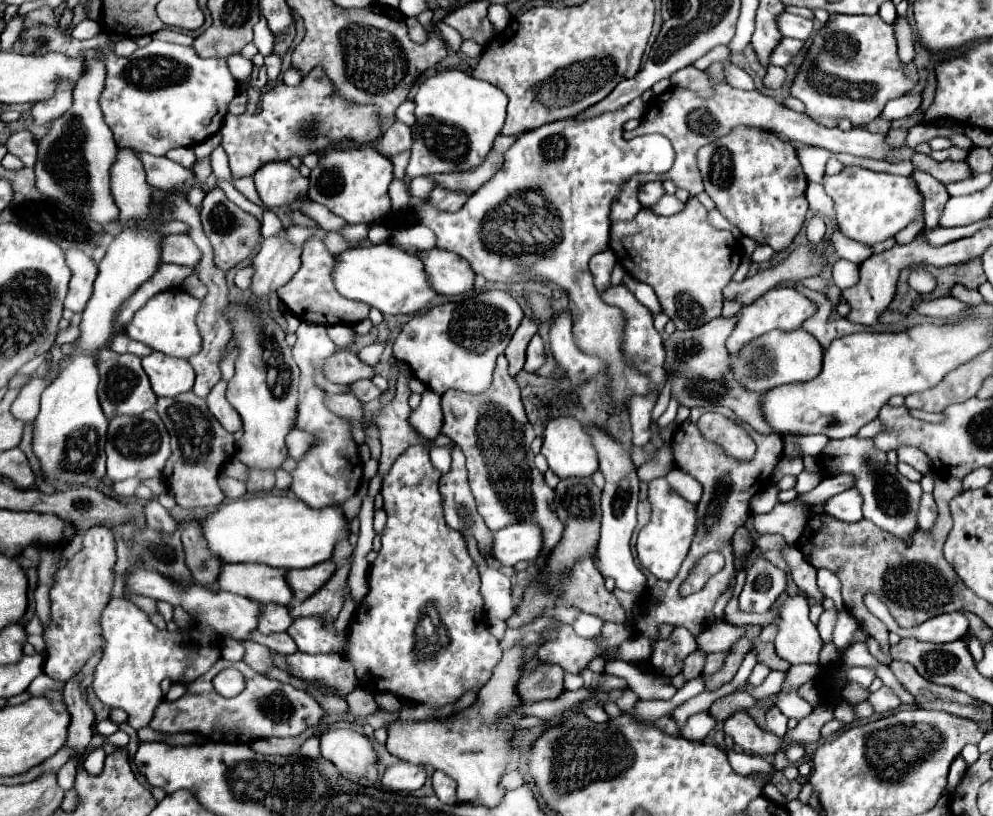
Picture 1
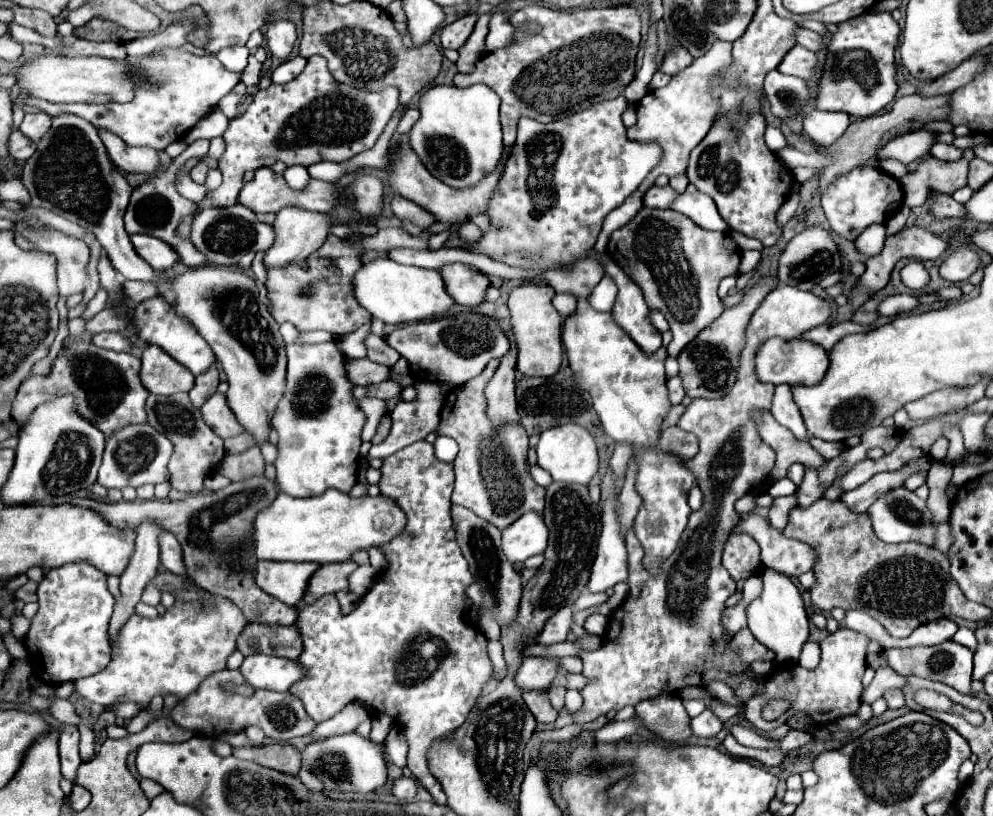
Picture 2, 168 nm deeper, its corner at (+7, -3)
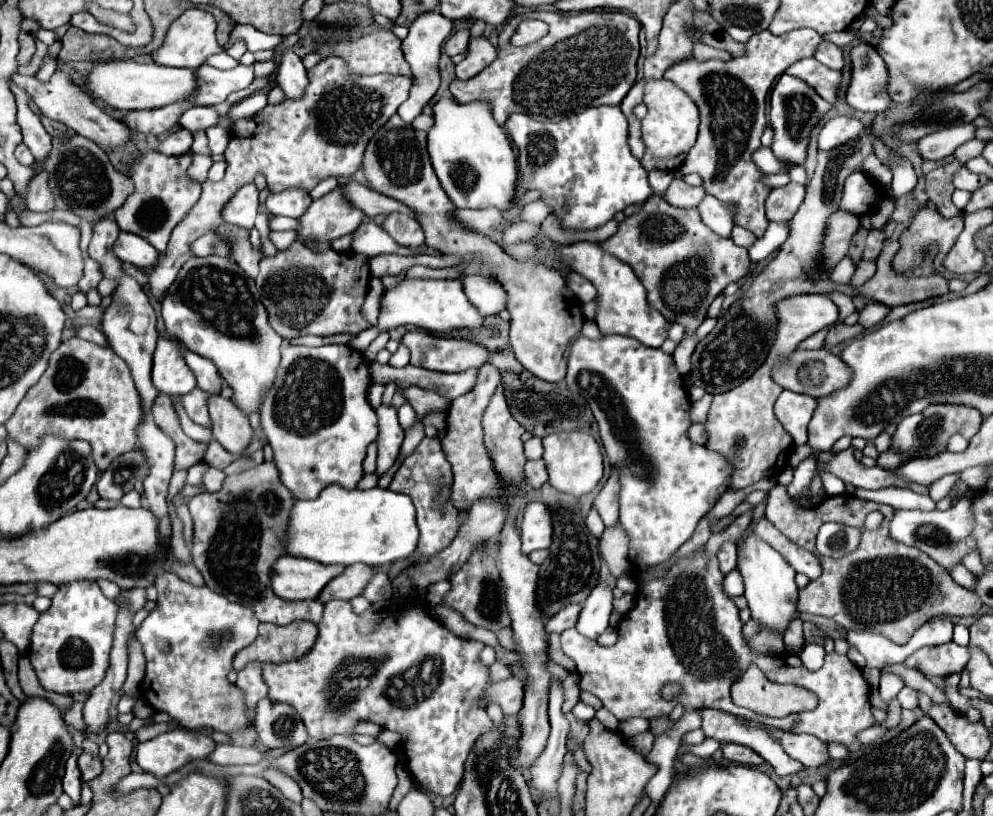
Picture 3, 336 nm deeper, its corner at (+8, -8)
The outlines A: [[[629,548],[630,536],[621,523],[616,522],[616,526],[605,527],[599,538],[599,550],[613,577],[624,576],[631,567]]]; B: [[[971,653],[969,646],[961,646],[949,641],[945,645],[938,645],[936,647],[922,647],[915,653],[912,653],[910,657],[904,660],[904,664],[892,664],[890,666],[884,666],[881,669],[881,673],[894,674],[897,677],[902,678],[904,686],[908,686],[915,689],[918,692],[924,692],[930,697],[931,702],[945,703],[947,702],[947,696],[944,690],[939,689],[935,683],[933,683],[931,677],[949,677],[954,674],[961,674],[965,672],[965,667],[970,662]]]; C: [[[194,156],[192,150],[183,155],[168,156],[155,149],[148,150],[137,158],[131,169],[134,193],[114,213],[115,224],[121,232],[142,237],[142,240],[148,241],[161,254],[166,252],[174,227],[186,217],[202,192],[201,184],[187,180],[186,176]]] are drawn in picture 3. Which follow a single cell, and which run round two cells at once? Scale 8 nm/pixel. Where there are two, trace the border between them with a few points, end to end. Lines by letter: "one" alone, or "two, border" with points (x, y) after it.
A: one
B: two, border (903, 664), (907, 667), (915, 668), (929, 678)
C: one

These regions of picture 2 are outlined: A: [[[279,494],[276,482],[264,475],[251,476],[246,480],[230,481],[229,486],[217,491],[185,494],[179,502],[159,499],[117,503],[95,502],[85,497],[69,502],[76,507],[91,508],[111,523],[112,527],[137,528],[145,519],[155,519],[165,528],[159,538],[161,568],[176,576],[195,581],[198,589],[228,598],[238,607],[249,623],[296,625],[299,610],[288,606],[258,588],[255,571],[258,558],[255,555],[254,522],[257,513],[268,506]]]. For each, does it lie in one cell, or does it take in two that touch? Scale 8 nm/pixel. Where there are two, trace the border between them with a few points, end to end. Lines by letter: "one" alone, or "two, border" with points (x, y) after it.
A: two, border (166, 531), (170, 531), (174, 535), (181, 548), (185, 566), (185, 577)

